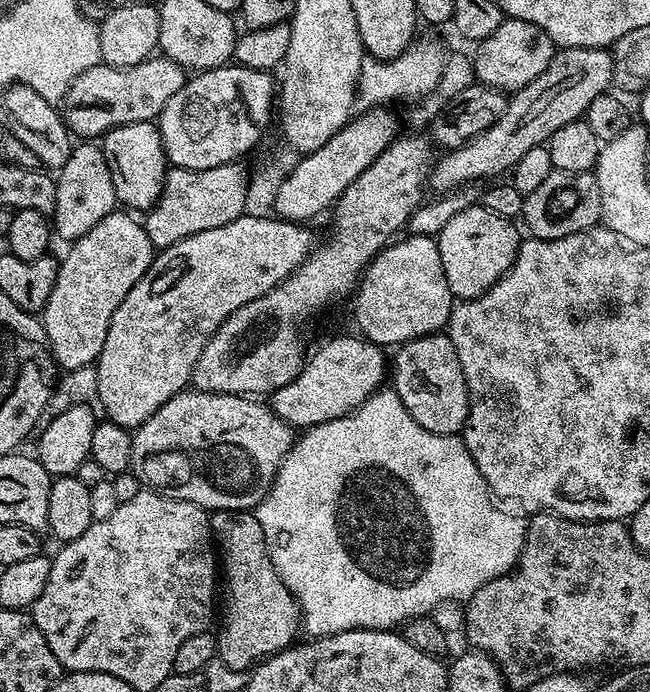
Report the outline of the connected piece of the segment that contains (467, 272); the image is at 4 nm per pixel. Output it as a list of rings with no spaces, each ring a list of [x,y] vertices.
[[[473,206],[454,214],[446,226],[442,226],[436,245],[442,258],[442,270],[457,301],[476,300],[494,282],[498,282],[510,270],[522,243],[522,232],[511,220],[494,214],[483,206]]]

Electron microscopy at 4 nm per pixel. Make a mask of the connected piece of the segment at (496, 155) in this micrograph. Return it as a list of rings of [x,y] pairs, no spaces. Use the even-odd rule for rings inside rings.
[[[561,48],[555,53],[550,62],[550,66],[546,66],[546,70],[542,70],[542,74],[538,74],[538,78],[534,78],[534,82],[530,82],[524,88],[511,93],[508,105],[506,106],[506,114],[502,114],[502,118],[498,118],[498,122],[494,122],[494,126],[490,126],[490,130],[482,130],[482,134],[478,134],[472,140],[467,140],[462,146],[445,151],[443,155],[437,159],[432,165],[432,175],[430,177],[430,188],[433,193],[443,194],[452,192],[455,188],[463,188],[465,186],[475,185],[475,180],[487,181],[489,178],[500,178],[500,176],[511,170],[518,162],[518,158],[522,158],[522,154],[526,154],[526,150],[530,150],[539,144],[547,145],[548,139],[554,134],[554,130],[562,130],[562,126],[566,126],[566,122],[574,122],[583,117],[585,110],[590,106],[590,102],[594,102],[594,98],[598,98],[602,93],[609,91],[613,87],[612,77],[612,53],[607,48]]]

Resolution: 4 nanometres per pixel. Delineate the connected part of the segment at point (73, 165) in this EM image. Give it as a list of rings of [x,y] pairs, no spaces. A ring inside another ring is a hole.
[[[80,142],[73,147],[66,166],[58,170],[56,182],[56,206],[50,213],[50,223],[55,235],[67,242],[82,238],[102,218],[117,211],[118,201],[114,190],[114,178],[110,178],[110,166],[106,166],[103,147],[96,142]]]

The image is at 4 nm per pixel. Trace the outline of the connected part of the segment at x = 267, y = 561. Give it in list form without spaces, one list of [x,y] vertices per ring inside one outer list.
[[[255,511],[212,512],[210,519],[214,544],[218,549],[218,564],[222,569],[222,608],[224,604],[224,613],[221,611],[218,616],[220,632],[215,633],[216,655],[230,670],[247,673],[265,656],[273,656],[297,639],[296,631],[299,633],[302,628],[302,613],[300,605],[274,570],[274,562],[266,546],[266,534],[262,534],[262,525]]]

